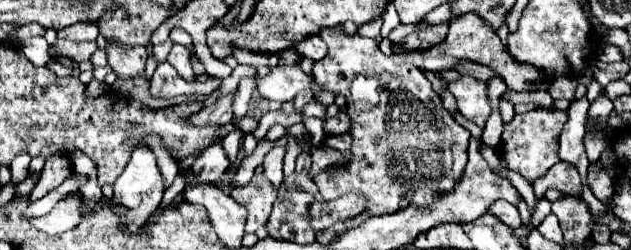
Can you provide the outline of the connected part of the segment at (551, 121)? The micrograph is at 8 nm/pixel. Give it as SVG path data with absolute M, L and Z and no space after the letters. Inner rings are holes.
M531 110L525 114L515 114L515 118L503 126L501 142L499 142L499 156L507 162L509 170L521 172L529 182L543 176L553 164L559 162L557 158L557 138L561 134L561 128L567 120L567 112L559 110Z

